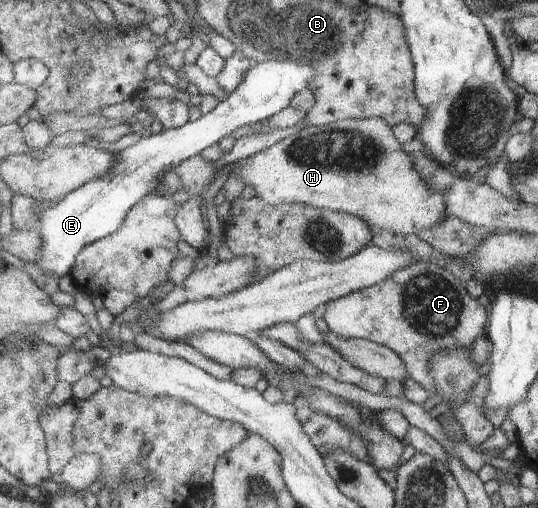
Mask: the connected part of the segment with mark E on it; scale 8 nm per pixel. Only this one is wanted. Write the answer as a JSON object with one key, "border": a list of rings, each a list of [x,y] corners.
{"border":[[[270,60],[266,63],[255,63],[248,72],[245,82],[229,97],[229,100],[221,102],[211,113],[196,121],[191,121],[181,128],[165,128],[163,132],[141,138],[132,147],[117,153],[118,163],[115,163],[112,169],[109,169],[103,176],[90,180],[79,190],[68,194],[56,207],[45,213],[38,227],[44,236],[44,247],[42,259],[37,263],[37,266],[42,270],[53,272],[55,277],[59,278],[71,274],[81,252],[97,241],[119,232],[131,210],[146,196],[153,195],[164,186],[162,179],[165,175],[186,163],[187,160],[200,155],[205,148],[215,146],[223,138],[235,134],[240,128],[261,123],[276,116],[276,114],[280,114],[287,107],[291,107],[293,98],[299,92],[303,92],[307,88],[311,89],[310,86],[317,78],[318,68],[315,65],[304,65],[298,60]]]}

